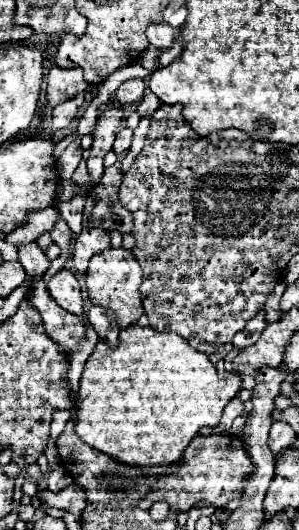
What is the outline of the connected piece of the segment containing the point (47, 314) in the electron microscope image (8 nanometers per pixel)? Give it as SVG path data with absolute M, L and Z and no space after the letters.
M35 278L35 286L31 286L31 298L33 306L39 310L41 314L41 320L43 320L43 326L45 326L45 332L47 336L61 348L61 352L65 352L67 356L67 362L69 362L69 380L67 380L67 386L69 386L69 394L71 394L71 400L77 402L77 392L79 392L79 382L81 382L81 374L83 374L83 366L85 362L89 360L89 356L93 354L95 346L99 344L99 336L97 332L93 330L93 326L83 318L83 316L75 316L75 314L69 314L67 310L63 310L49 294L47 286L43 284L43 280Z

